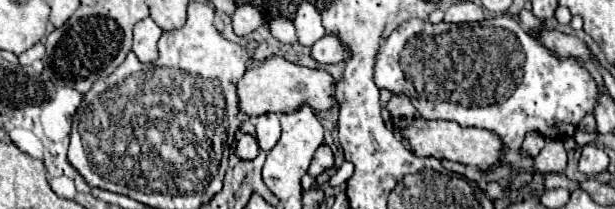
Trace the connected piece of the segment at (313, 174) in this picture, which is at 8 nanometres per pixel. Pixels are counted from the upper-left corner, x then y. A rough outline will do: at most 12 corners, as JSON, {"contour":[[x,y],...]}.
{"contour":[[327,144],[315,152],[301,186],[313,186],[323,170],[333,166],[333,152]]}

